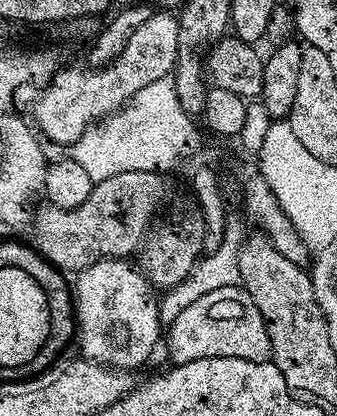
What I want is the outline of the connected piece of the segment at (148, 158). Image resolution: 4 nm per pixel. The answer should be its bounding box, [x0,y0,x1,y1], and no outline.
[70,76,190,183]

